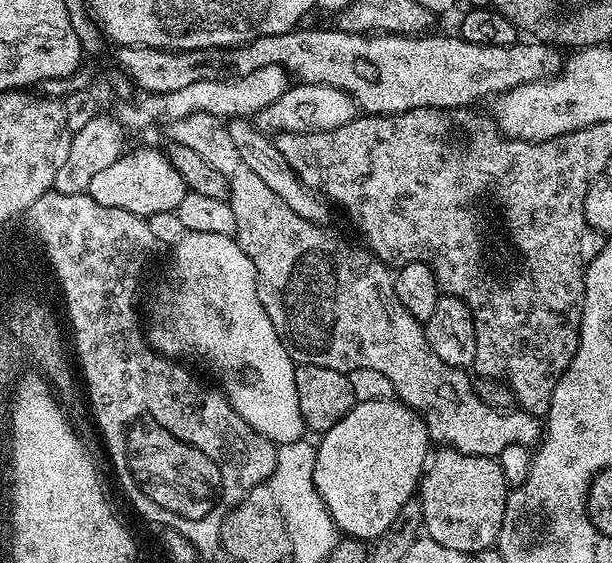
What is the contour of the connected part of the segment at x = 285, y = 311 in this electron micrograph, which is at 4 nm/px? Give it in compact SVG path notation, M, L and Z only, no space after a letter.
M192 113L168 124L168 139L170 143L188 145L188 149L204 157L204 161L211 163L220 177L226 179L228 201L236 217L234 238L240 249L248 253L248 261L256 265L260 305L264 305L268 321L276 325L276 333L295 364L324 365L324 369L347 373L352 369L376 369L384 373L384 377L392 381L395 396L421 415L431 440L460 453L496 457L508 449L508 445L519 443L530 447L537 444L540 423L535 416L521 409L497 411L494 407L484 405L484 401L476 397L471 376L466 376L467 372L463 368L448 365L440 361L436 353L432 353L425 337L423 320L412 317L412 313L400 305L400 297L396 297L391 268L365 250L357 251L346 243L337 243L333 233L325 231L325 226L304 220L288 209L288 205L248 169L247 162L240 157L235 142L229 137L226 126L215 115Z

